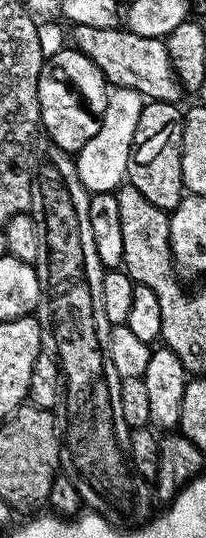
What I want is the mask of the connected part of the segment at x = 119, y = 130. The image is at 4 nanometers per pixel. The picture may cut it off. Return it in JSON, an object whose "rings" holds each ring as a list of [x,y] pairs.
{"rings":[[[111,86],[106,92],[105,113],[96,136],[75,156],[77,176],[91,194],[115,192],[127,178],[131,146],[144,106],[144,97],[130,88]]]}

